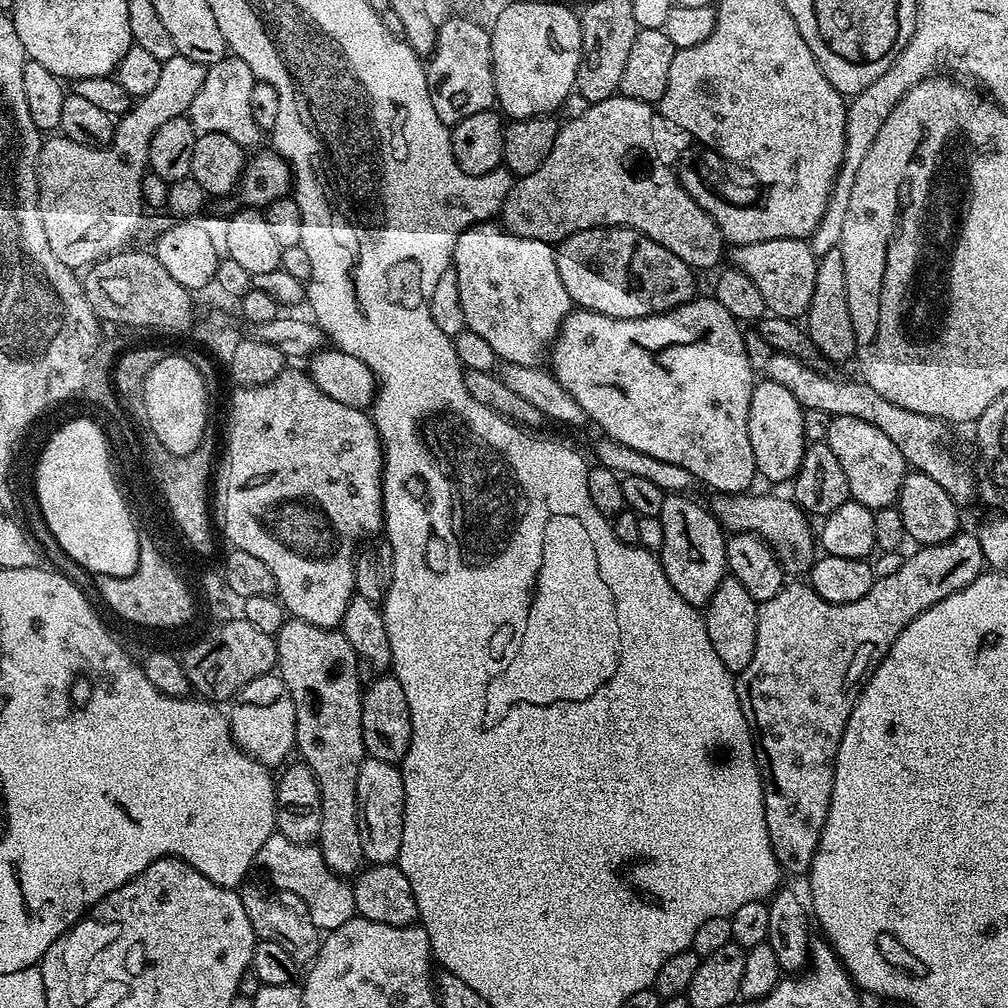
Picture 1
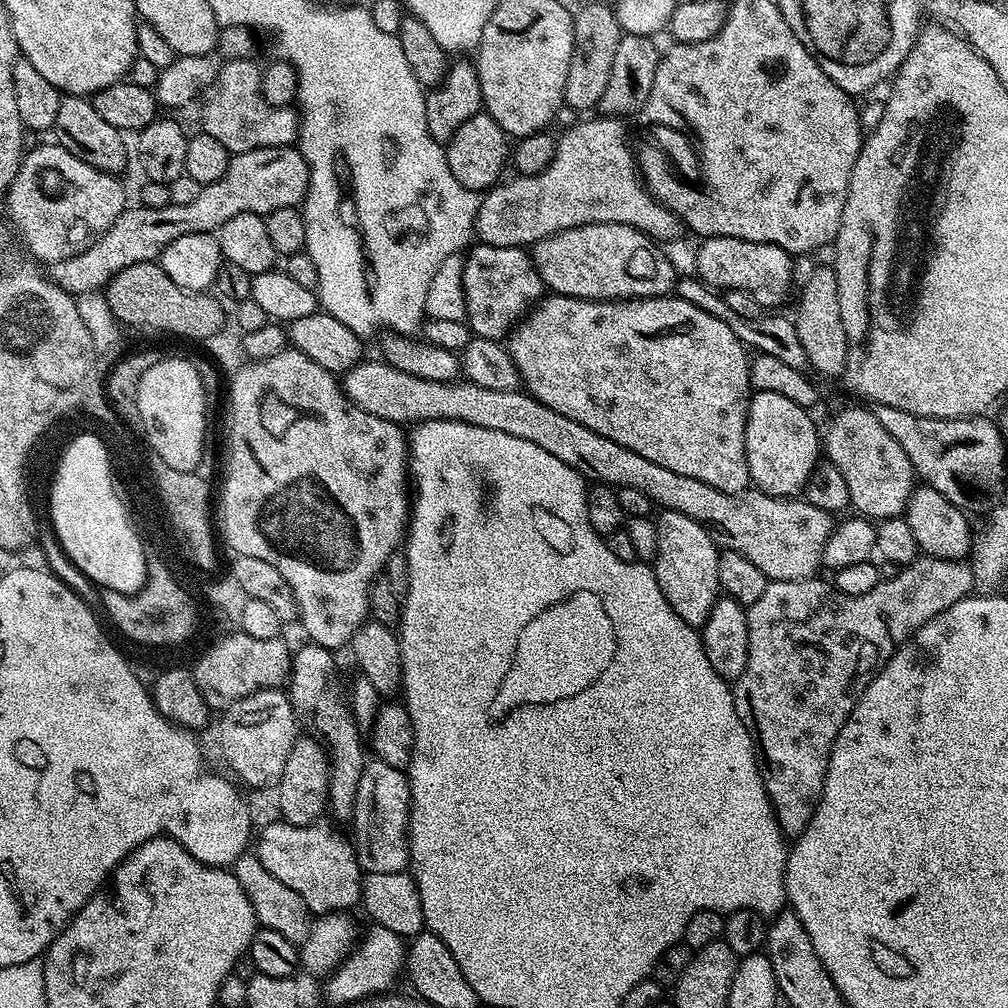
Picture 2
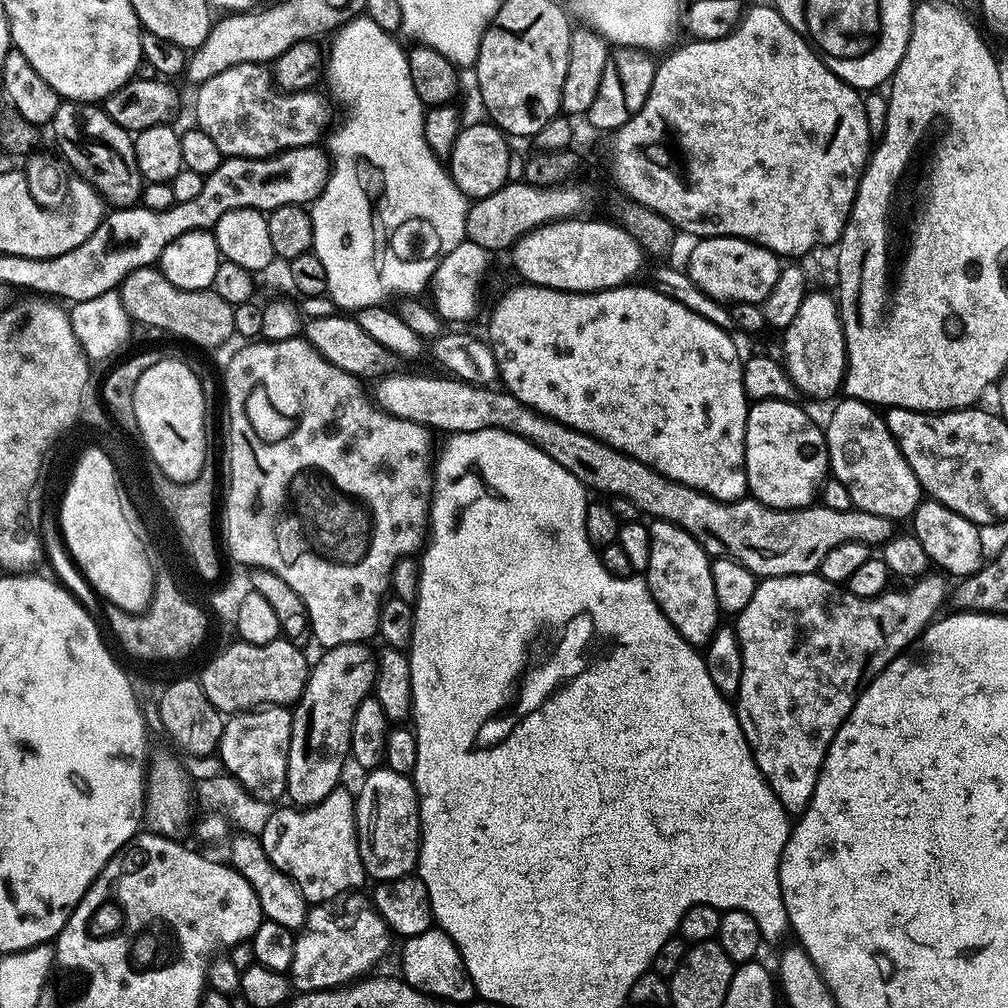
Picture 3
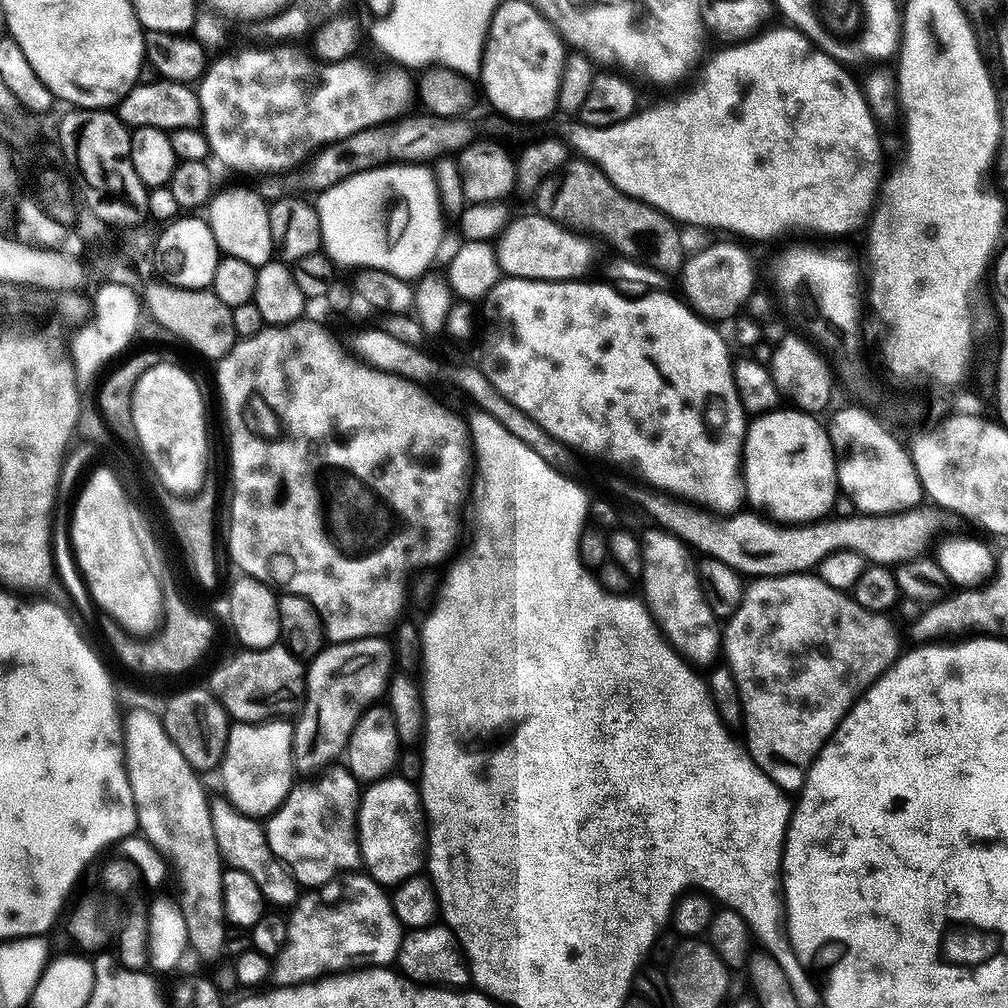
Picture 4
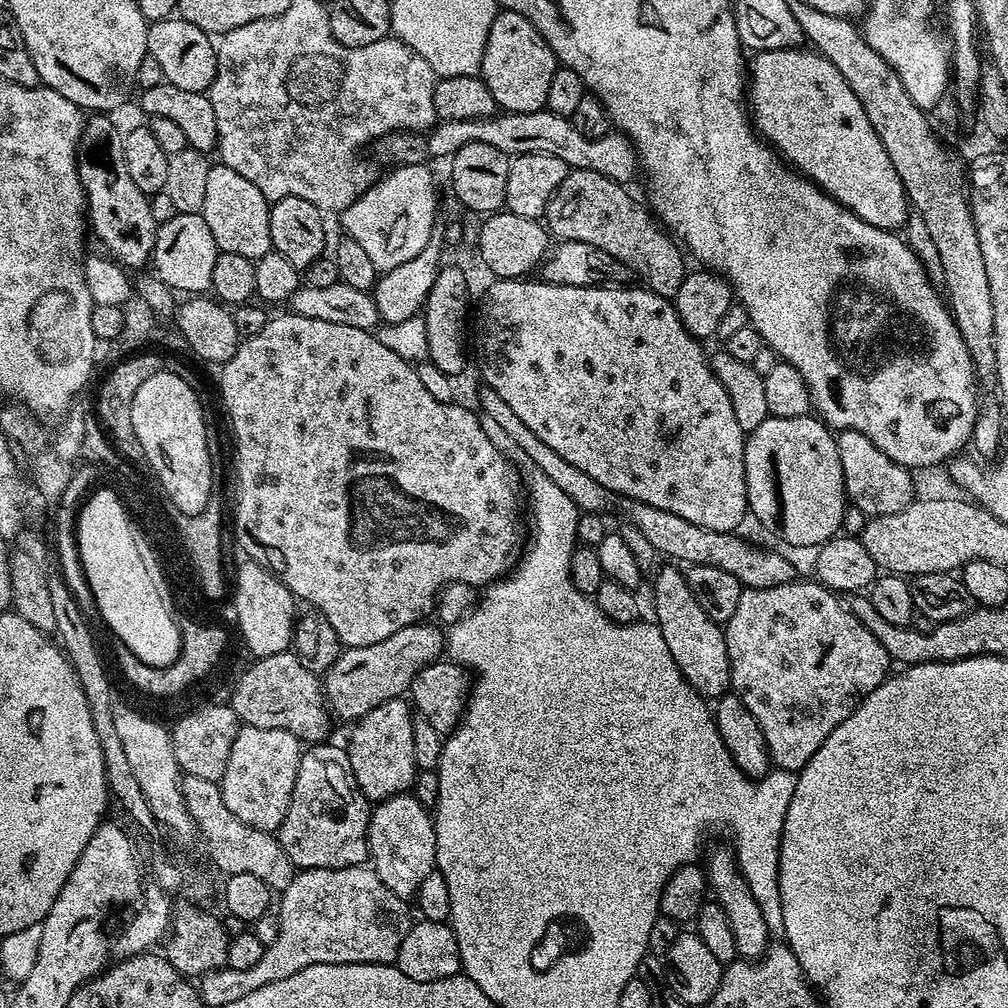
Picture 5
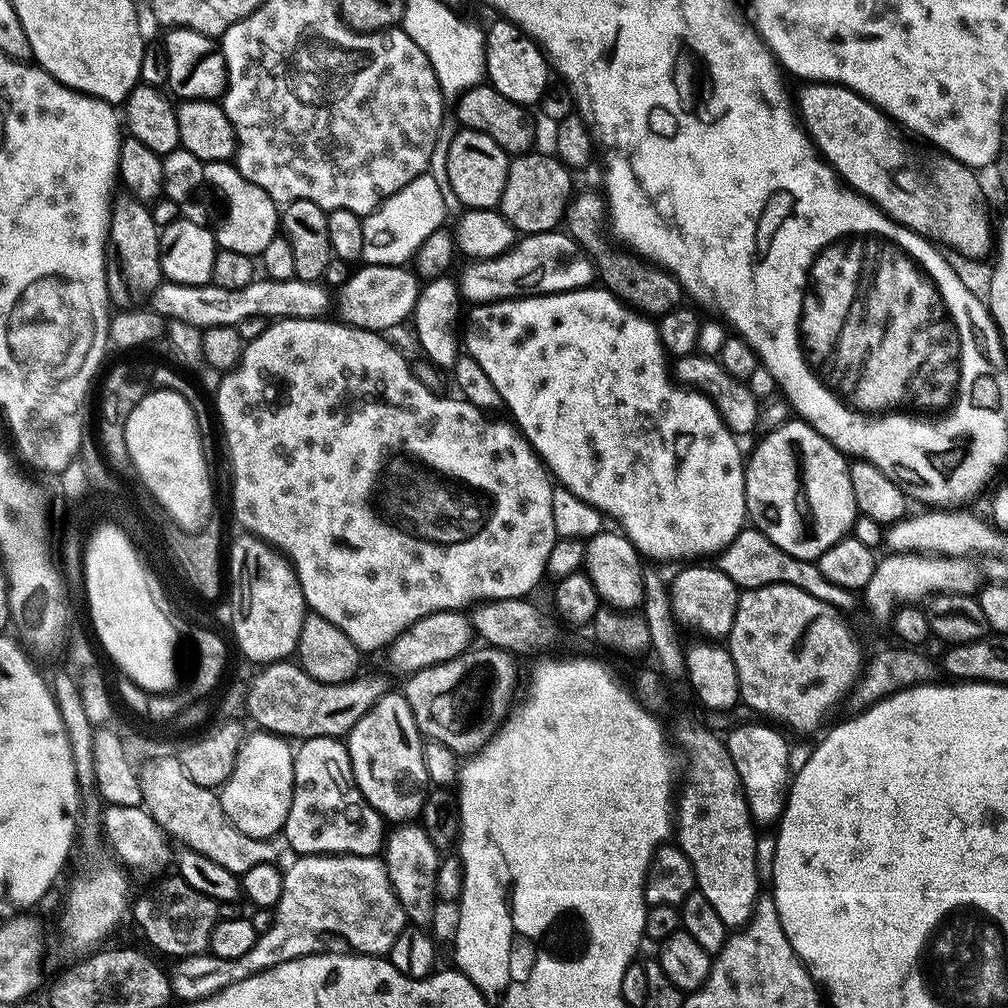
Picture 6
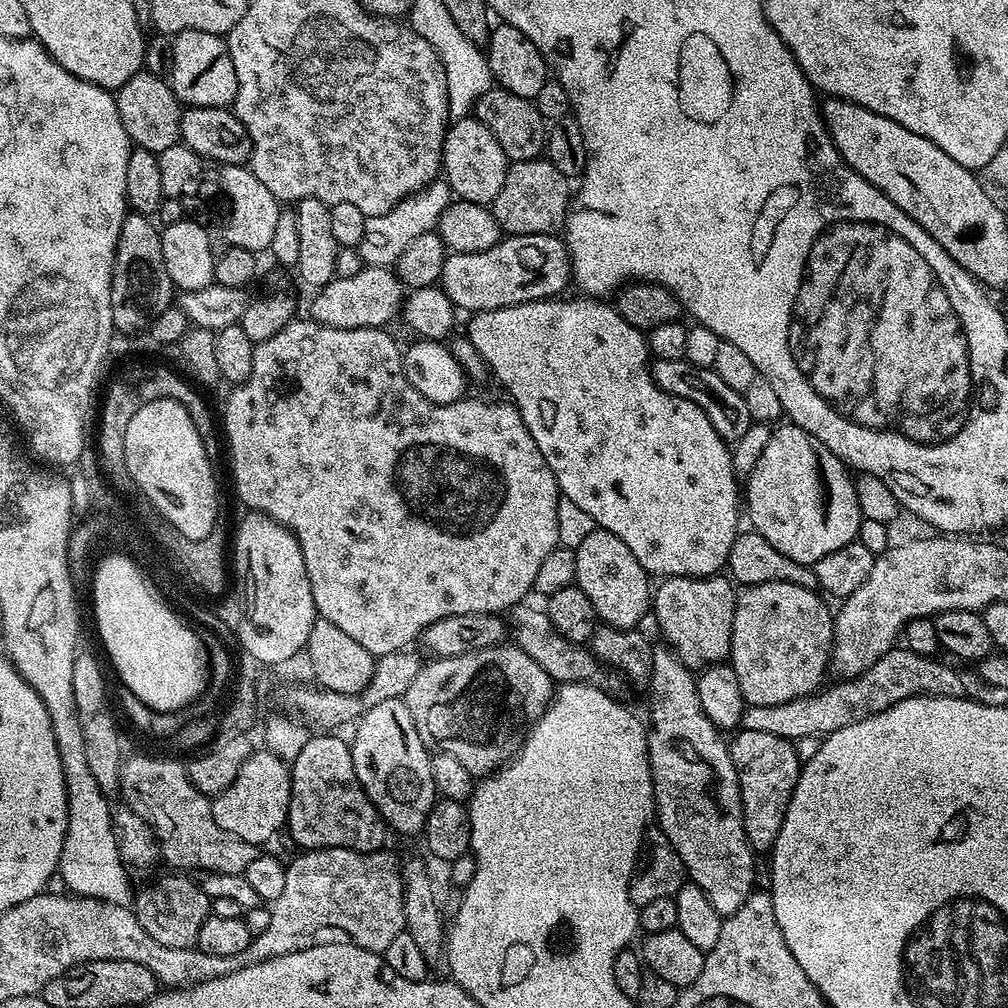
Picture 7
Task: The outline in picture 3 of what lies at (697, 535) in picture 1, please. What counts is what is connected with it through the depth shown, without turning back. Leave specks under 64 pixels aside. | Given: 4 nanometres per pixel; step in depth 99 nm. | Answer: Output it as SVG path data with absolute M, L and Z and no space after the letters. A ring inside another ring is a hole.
M652 520L648 524L648 533L652 541L646 579L654 602L658 602L670 626L674 626L674 630L678 630L686 642L707 646L722 619L720 607L714 598L712 560L701 544L686 534L686 530L670 522Z

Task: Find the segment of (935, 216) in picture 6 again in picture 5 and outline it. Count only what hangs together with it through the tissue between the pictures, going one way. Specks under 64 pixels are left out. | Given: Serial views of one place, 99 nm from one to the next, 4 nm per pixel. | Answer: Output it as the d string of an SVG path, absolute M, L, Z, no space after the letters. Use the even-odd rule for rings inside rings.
M797 46L755 53L756 61L750 64L746 96L750 101L750 119L757 133L765 141L771 142L775 151L793 169L806 174L813 184L833 196L843 208L849 208L858 218L870 222L870 226L900 230L910 213L908 196L884 145L866 118L862 103L858 102L857 95L836 66L819 52L804 50Z

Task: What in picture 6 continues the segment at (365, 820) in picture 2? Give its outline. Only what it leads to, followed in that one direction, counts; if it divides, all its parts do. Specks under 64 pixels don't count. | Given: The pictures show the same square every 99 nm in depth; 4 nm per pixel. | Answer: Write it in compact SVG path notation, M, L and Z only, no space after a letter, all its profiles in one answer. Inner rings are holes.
M402 822L395 825L385 837L382 849L384 868L390 878L390 886L404 911L405 921L412 926L428 926L432 915L438 909L436 879L440 865L439 849L427 838L423 827L416 822Z

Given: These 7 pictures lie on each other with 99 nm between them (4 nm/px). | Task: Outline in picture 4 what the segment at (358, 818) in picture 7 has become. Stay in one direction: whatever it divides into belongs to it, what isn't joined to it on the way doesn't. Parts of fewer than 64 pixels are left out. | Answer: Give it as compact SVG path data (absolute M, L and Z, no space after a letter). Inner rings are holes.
M344 766L325 767L315 778L305 780L305 784L293 786L284 805L267 817L266 831L270 850L288 868L297 885L311 890L361 867L357 816L362 788Z

